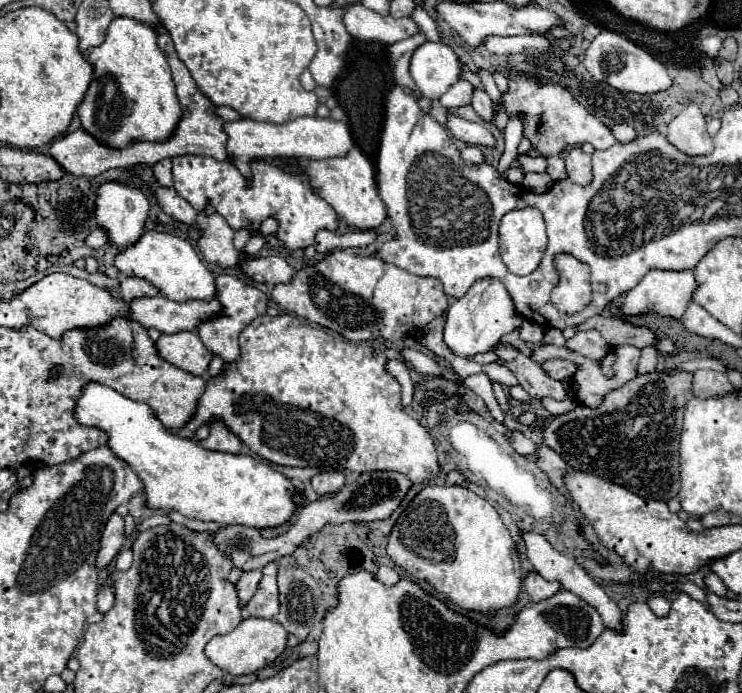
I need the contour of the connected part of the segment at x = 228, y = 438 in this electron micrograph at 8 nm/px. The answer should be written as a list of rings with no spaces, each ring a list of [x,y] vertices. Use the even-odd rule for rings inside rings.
[[[212,422],[210,424],[210,436],[202,442],[198,442],[206,450],[214,452],[228,452],[228,454],[238,454],[242,444],[240,440],[228,432],[228,428],[222,422]]]

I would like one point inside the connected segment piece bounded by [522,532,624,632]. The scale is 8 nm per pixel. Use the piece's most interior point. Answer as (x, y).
(549, 563)

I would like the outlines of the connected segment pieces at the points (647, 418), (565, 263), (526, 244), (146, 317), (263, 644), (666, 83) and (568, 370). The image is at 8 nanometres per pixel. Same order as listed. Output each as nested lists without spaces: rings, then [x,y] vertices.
[[[642,374],[626,386],[612,390],[604,396],[598,408],[578,404],[576,410],[556,416],[544,428],[544,444],[558,452],[562,460],[580,472],[592,472],[608,482],[624,486],[626,490],[650,498],[668,502],[680,492],[680,432],[684,420],[684,406],[692,398],[692,374]]]
[[[560,254],[556,256],[556,268],[560,274],[560,282],[552,290],[554,306],[564,314],[580,312],[590,302],[588,266],[576,262],[576,258],[572,256]]]
[[[536,208],[512,210],[500,224],[500,254],[510,272],[532,274],[546,250],[546,230]]]
[[[166,296],[128,300],[128,320],[136,320],[146,328],[156,328],[162,334],[176,334],[182,330],[196,330],[196,326],[220,310],[216,300],[188,300],[174,302]]]
[[[246,618],[232,632],[212,638],[206,644],[204,652],[210,658],[210,662],[214,662],[224,672],[230,672],[234,676],[238,676],[238,674],[254,674],[254,672],[262,670],[264,666],[272,664],[284,652],[286,638],[288,638],[288,632],[276,620]]]
[[[602,30],[592,40],[592,44],[588,46],[588,50],[584,54],[584,66],[592,74],[592,78],[596,78],[598,82],[606,82],[608,86],[612,86],[620,92],[654,94],[654,92],[668,90],[672,86],[672,78],[668,76],[668,68],[662,62],[654,60],[646,50],[638,48],[636,44],[632,44],[624,36],[610,32],[610,30]]]
[[[548,360],[542,364],[542,368],[556,380],[566,380],[576,374],[576,364],[568,360]]]

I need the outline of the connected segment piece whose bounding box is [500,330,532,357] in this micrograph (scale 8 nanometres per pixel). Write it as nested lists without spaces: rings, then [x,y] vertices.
[[[514,330],[510,334],[506,334],[504,338],[500,338],[502,344],[510,344],[514,348],[518,348],[520,352],[524,355],[530,357],[532,354],[532,349],[527,346],[527,344],[520,338],[520,330]]]

